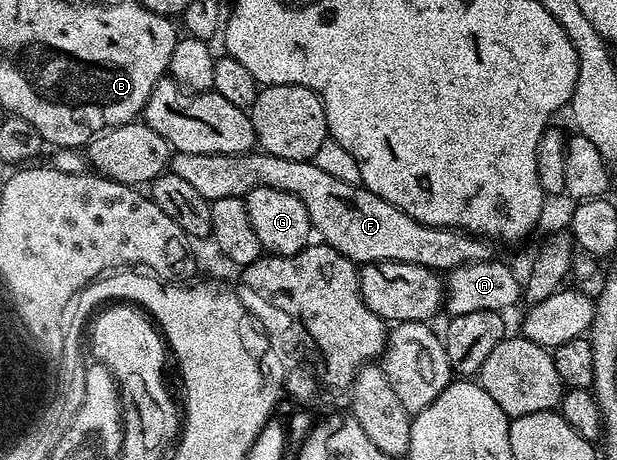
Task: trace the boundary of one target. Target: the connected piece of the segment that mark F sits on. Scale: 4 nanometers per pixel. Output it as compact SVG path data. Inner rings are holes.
M253 151L251 153L239 153L238 155L202 155L201 153L178 153L173 152L172 160L170 162L170 172L174 175L179 175L185 183L190 183L190 187L194 187L194 191L198 191L198 195L202 195L208 200L209 203L217 201L218 199L230 199L231 197L247 197L252 189L258 187L270 187L271 189L281 189L290 195L294 195L306 207L308 218L312 224L313 230L318 234L320 233L319 240L323 244L334 247L334 251L338 251L342 255L346 255L351 261L359 263L361 266L374 265L378 261L397 261L398 263L410 263L418 267L426 267L427 269L434 269L437 271L447 271L449 269L457 269L466 263L478 263L479 261L493 260L494 253L487 240L483 236L473 235L462 229L447 229L446 227L434 227L433 225L423 225L414 219L410 219L410 215L406 215L406 211L402 211L398 207L394 207L394 203L386 203L386 199L382 199L378 194L370 192L364 188L363 185L351 185L342 179L334 179L334 175L330 175L327 171L322 171L322 167L316 165L315 160L311 161L295 161L294 159L278 159L278 155L270 155L263 151Z

